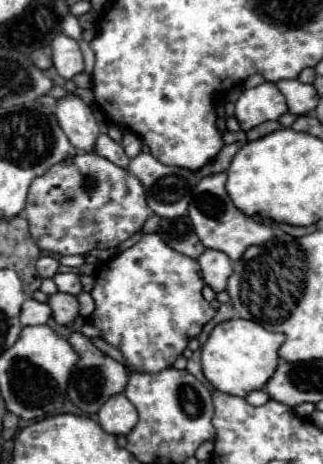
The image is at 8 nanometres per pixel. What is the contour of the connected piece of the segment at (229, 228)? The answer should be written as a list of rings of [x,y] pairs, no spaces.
[[[226,173],[206,175],[194,189],[192,203],[190,203],[190,219],[204,247],[224,251],[232,261],[238,261],[238,257],[242,257],[242,253],[248,247],[270,241],[274,237],[274,229],[244,215],[228,197],[224,185],[226,185]]]

